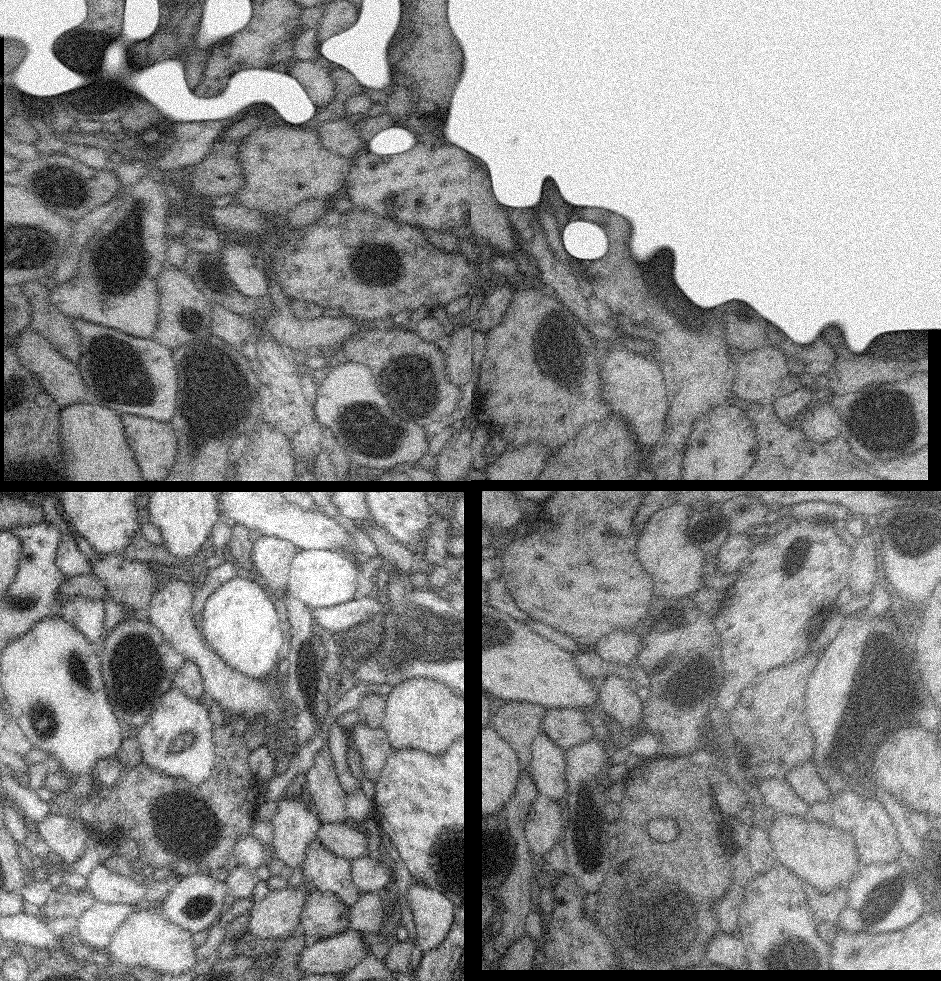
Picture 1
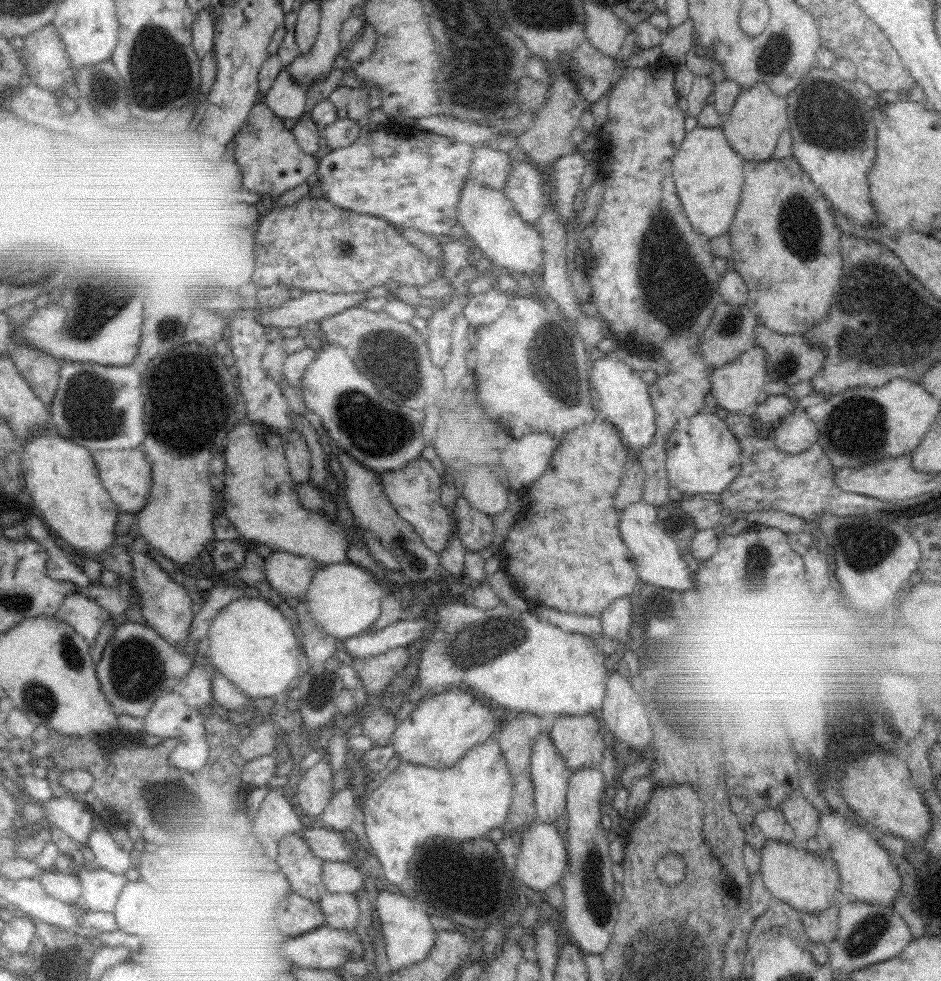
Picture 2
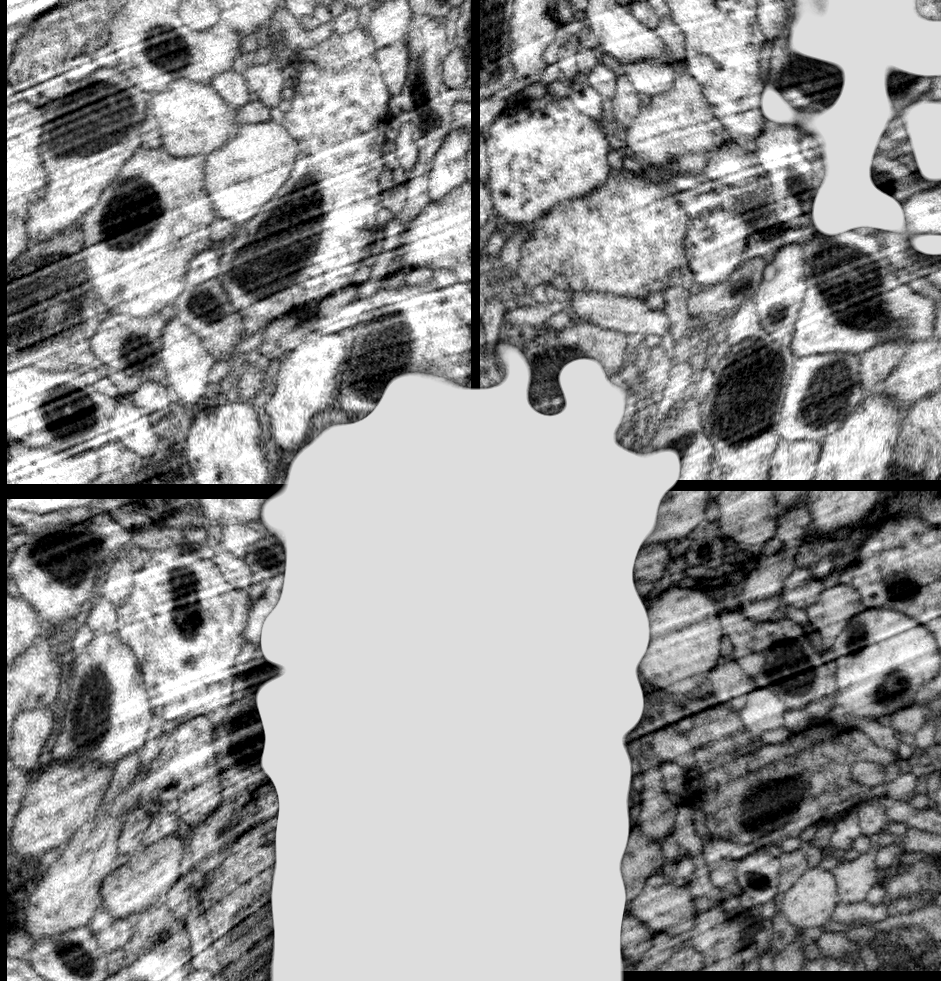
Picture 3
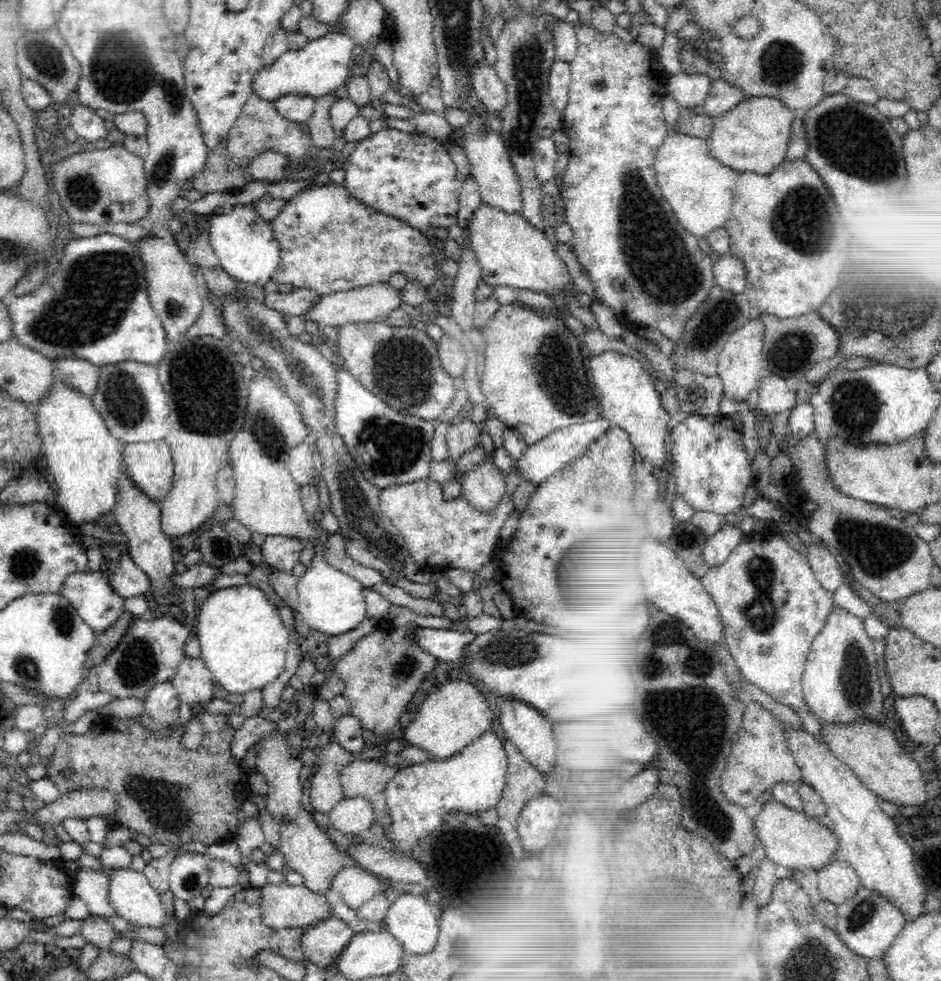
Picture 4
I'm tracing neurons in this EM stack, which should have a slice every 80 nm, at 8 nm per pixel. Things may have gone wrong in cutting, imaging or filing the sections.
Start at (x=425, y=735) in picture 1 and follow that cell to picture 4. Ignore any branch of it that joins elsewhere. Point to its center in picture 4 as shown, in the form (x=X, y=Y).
(x=454, y=716)

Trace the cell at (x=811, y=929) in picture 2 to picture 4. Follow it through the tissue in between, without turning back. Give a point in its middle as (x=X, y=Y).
(x=838, y=883)

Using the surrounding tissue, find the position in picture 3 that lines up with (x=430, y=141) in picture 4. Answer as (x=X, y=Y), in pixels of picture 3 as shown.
(x=515, y=112)

